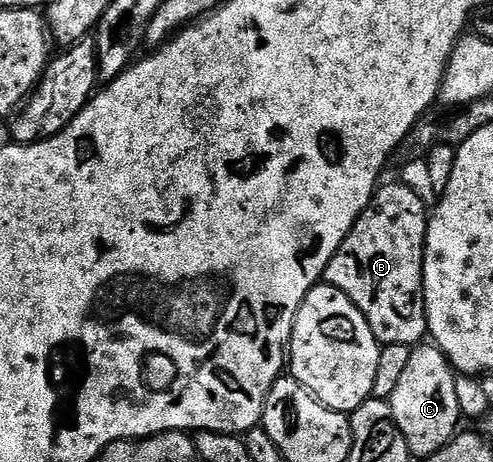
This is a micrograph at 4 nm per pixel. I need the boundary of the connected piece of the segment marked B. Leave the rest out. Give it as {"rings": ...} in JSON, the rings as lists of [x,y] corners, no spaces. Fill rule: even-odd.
{"rings":[[[403,182],[386,184],[377,187],[372,201],[358,222],[354,222],[334,258],[330,258],[323,279],[352,299],[381,345],[415,346],[428,336],[424,309],[424,243],[430,212],[426,201]]]}

